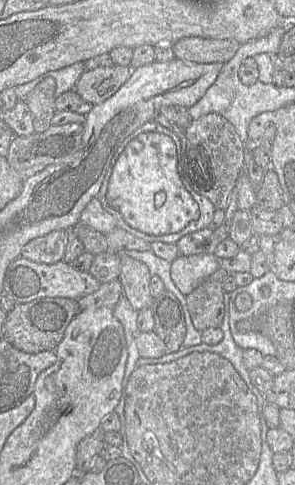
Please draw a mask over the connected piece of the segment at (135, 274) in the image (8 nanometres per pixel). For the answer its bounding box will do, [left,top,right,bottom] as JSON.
[120,255,153,311]

